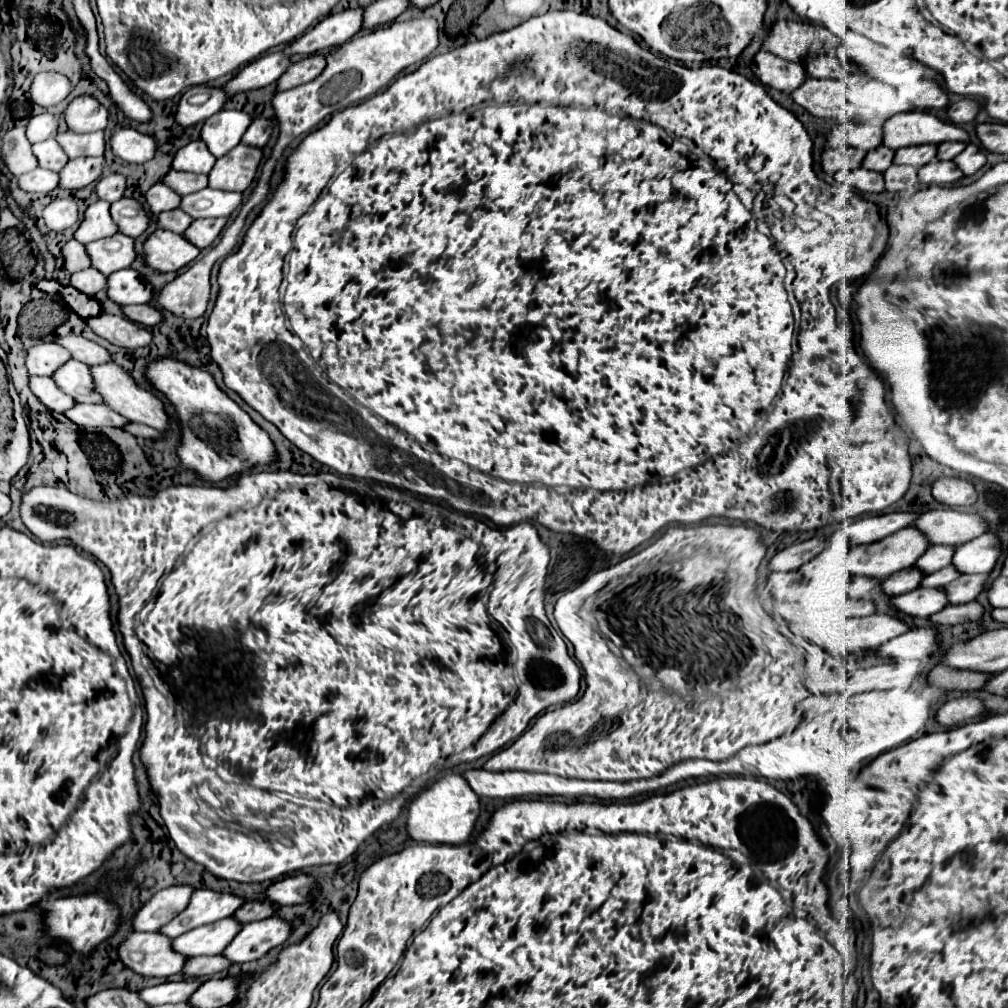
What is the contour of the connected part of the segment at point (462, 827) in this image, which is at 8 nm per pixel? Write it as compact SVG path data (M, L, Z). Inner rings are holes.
M446 774L410 800L406 814L406 834L410 840L422 844L464 844L474 836L478 812L478 796L472 792L464 776Z

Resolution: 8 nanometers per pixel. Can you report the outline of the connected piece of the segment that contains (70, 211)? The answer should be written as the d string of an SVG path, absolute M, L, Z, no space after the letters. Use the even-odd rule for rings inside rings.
M56 198L44 208L42 218L50 230L60 232L78 222L78 206L72 198Z

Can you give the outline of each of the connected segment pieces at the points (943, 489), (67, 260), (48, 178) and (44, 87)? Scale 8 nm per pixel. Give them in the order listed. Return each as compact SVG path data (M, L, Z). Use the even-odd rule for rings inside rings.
M938 478L932 484L932 496L944 506L972 506L976 502L976 490L962 478Z
M68 240L62 246L62 256L64 256L64 270L68 272L78 272L84 268L90 268L90 258L84 250L84 244L76 240Z
M36 168L32 172L26 172L24 176L18 176L18 186L24 192L52 192L58 186L58 174L48 172L44 168Z
M42 72L36 74L32 86L30 86L30 100L42 108L52 108L60 104L68 94L72 86L70 80L58 72Z

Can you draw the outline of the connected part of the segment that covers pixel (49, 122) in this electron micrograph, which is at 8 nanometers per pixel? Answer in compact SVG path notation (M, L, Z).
M42 112L38 116L32 116L26 124L26 136L28 136L30 144L50 138L56 130L58 130L58 118L52 116L50 112Z

